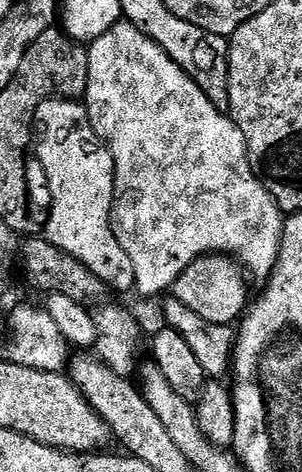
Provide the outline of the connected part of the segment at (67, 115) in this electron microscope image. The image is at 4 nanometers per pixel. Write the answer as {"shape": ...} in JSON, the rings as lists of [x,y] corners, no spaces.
{"shape":[[[54,99],[39,107],[35,122],[35,157],[36,153],[53,200],[49,222],[43,225],[44,240],[79,259],[87,271],[102,281],[106,290],[132,294],[135,267],[131,267],[127,251],[119,247],[113,230],[115,163],[105,142],[95,135],[88,108],[80,100]]]}

